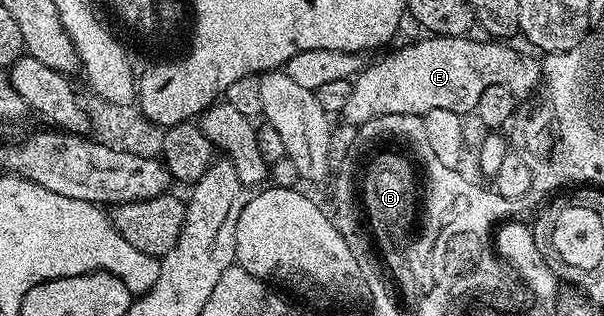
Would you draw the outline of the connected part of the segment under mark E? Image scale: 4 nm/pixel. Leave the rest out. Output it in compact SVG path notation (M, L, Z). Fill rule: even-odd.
M423 37L403 47L380 63L364 66L355 76L349 102L341 115L346 122L360 125L383 114L413 114L426 117L429 109L474 112L481 93L489 85L505 85L516 97L531 95L541 83L541 63L522 55L503 41L482 43L476 37Z

